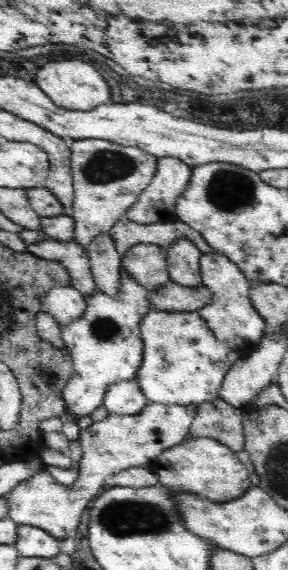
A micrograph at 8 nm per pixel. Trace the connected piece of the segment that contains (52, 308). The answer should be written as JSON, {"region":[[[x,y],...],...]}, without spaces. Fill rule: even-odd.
{"region":[[[70,284],[51,288],[43,297],[41,307],[47,314],[55,316],[59,325],[81,317],[85,308],[84,294]]]}

